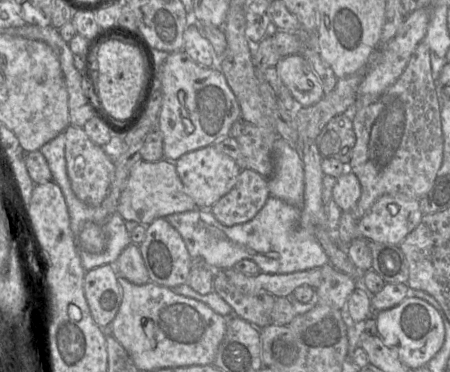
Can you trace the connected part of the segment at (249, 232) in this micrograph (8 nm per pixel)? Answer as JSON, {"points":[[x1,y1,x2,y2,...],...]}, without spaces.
{"points":[[270,196,255,217,243,224,225,226,212,214,210,209,195,209,191,211,173,213,164,217,181,235,191,258,201,256,212,270,226,270,233,268,243,259,254,261,261,272,267,274,288,274,312,268,321,268,329,263,329,258,317,241,314,233,308,232,300,225,301,209,290,205,278,198]]}

